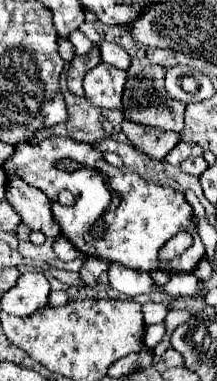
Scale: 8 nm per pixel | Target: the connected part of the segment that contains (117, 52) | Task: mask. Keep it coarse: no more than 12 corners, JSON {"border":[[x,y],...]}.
{"border":[[102,42],[102,62],[130,68],[130,56],[114,42]]}

